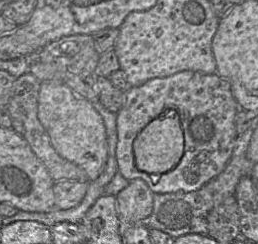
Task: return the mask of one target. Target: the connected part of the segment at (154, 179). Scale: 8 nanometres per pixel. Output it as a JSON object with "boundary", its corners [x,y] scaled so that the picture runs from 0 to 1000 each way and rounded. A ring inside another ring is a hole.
{"boundary":[[[721,287],[655,316],[581,324],[543,352],[496,357],[484,373],[484,418],[450,467],[453,697],[496,742],[550,734],[597,795],[760,783],[853,713],[884,668],[907,607],[911,574],[922,557],[911,525],[911,475],[919,463],[922,426],[895,373],[891,340],[833,299],[798,303]],[[655,447],[682,451],[694,471],[713,553],[709,639],[694,668],[643,709],[574,713],[550,705],[523,680],[512,602],[516,578],[570,508]]]}

